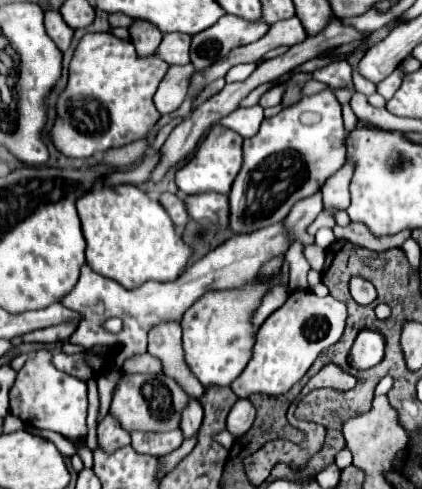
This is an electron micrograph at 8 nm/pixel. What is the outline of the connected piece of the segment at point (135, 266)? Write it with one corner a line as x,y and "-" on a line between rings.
135,185
95,189
77,201
77,213
87,241
85,257
95,273
101,273
125,289
141,287
145,281
175,281
187,267
193,247
175,231
171,217

